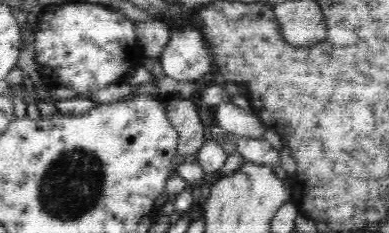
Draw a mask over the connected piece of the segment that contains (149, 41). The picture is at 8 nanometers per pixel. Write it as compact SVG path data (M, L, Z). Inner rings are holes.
M150 16L147 21L133 22L133 24L135 24L137 41L145 57L159 60L164 45L167 44L169 37L171 37L168 25L162 19L153 16Z

